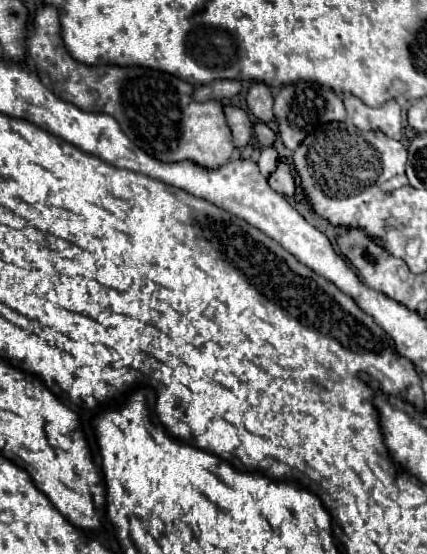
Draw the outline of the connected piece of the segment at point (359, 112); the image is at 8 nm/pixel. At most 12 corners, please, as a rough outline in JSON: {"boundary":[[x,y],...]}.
{"boundary":[[345,96],[349,120],[359,130],[379,130],[401,140],[403,118],[395,100],[371,108]]}

